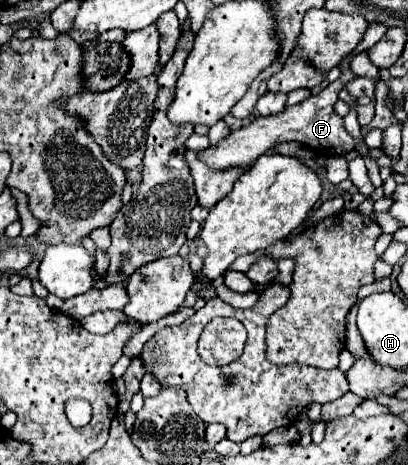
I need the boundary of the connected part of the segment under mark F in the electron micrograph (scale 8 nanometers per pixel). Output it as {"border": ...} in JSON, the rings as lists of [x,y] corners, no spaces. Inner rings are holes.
{"border":[[[350,56],[342,58],[342,62],[338,64],[340,68],[340,78],[336,82],[330,82],[320,94],[306,98],[300,104],[288,106],[278,114],[272,116],[260,116],[256,120],[252,120],[250,126],[244,126],[240,130],[234,130],[228,138],[224,138],[220,144],[216,146],[208,146],[206,150],[198,152],[198,156],[210,164],[216,170],[226,170],[232,166],[250,166],[254,164],[264,152],[272,150],[274,144],[278,142],[300,142],[304,146],[308,146],[310,150],[316,150],[318,154],[332,154],[332,156],[342,156],[346,152],[352,150],[354,140],[348,136],[346,128],[344,128],[344,120],[334,112],[334,104],[338,100],[338,92],[356,78],[356,74],[352,74],[350,70]]]}

